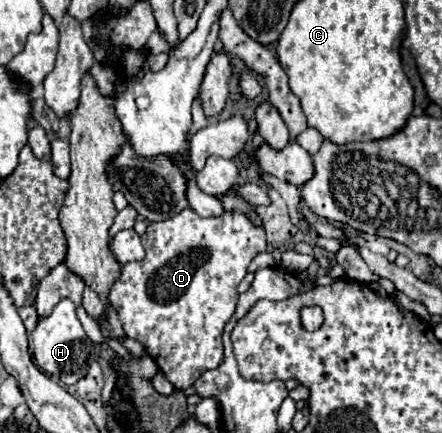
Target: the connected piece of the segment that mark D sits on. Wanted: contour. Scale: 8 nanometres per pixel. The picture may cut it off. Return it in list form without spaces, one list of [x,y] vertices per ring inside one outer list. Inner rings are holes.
[[[186,207],[170,219],[150,223],[142,235],[142,245],[146,257],[122,265],[122,273],[108,297],[122,321],[126,337],[144,345],[174,389],[186,391],[204,371],[216,369],[222,363],[222,329],[236,309],[238,285],[248,273],[250,261],[266,251],[266,231],[238,211],[224,211],[218,217],[204,219]]]

